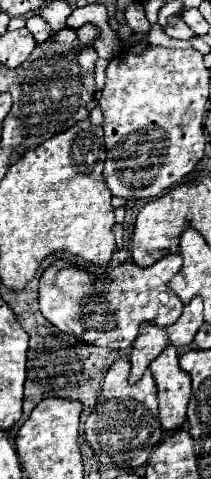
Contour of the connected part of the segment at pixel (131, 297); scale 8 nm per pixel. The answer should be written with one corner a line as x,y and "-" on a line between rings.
169,253
151,267
123,263
113,267
111,279
91,275
87,269
67,265
63,259
41,273
39,309
43,317
63,333
75,335
85,343
109,349
127,349
143,321
159,321
161,327
175,323
183,311
183,303
169,289
169,281
181,269
181,255

